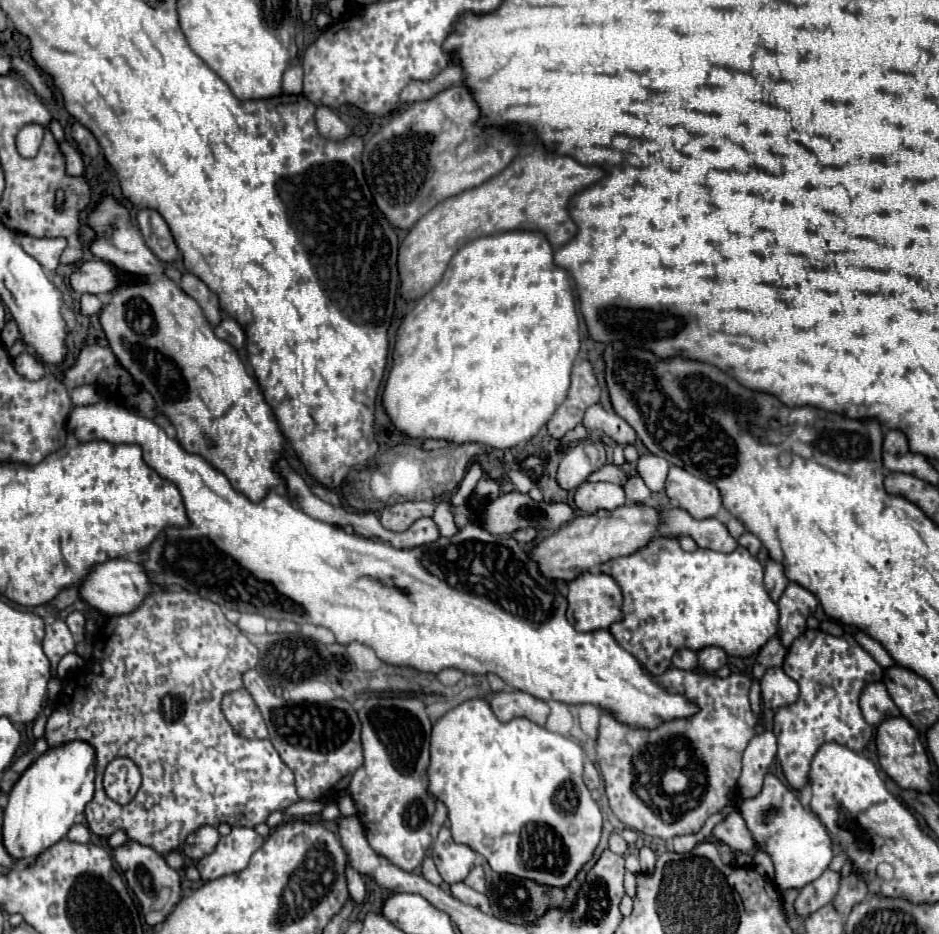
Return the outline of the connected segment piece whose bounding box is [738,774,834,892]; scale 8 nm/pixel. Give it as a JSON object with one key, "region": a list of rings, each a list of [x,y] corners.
{"region":[[[766,774],[760,794],[744,800],[738,812],[748,824],[756,846],[772,858],[776,870],[774,882],[780,892],[786,892],[790,888],[804,888],[828,868],[834,856],[832,838],[828,830],[816,814],[812,814],[800,804],[798,794],[774,774]]]}

